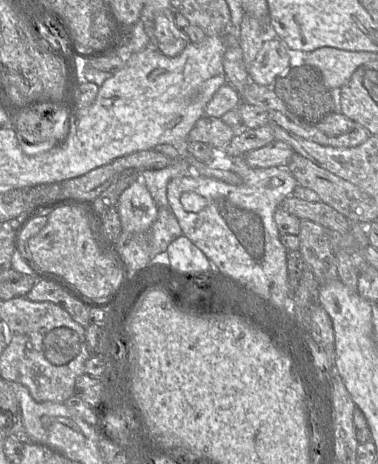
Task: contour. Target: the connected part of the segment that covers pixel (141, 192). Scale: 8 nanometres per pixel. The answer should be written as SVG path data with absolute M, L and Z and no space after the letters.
M137 181L120 194L116 207L121 230L126 233L144 232L157 218L157 205L147 188Z

